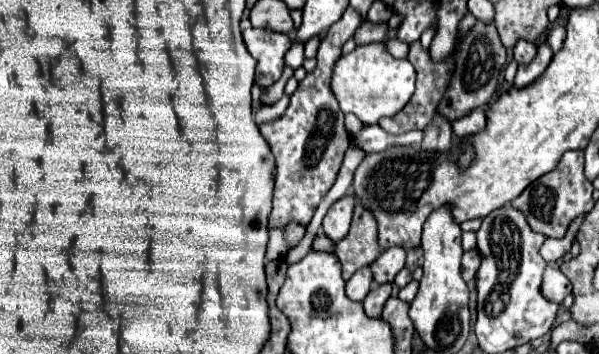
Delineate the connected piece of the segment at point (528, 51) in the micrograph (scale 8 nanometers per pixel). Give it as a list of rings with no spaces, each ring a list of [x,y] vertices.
[[[520,39],[516,43],[516,47],[514,47],[514,59],[520,65],[530,63],[534,59],[534,55],[536,55],[536,43],[530,43],[530,41],[524,41],[524,39]]]

